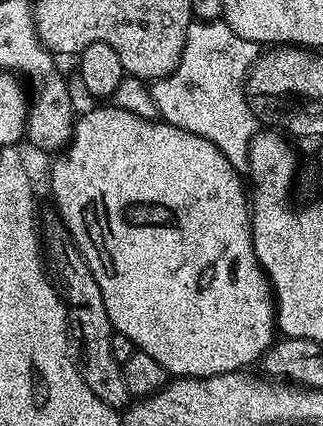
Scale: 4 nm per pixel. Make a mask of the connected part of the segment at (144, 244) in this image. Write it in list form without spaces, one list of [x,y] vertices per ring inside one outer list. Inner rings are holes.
[[[98,104],[95,110],[79,117],[74,124],[74,134],[70,145],[57,155],[54,167],[50,170],[50,194],[54,197],[57,217],[64,223],[67,232],[74,238],[78,251],[84,256],[96,284],[100,284],[100,296],[104,296],[104,308],[108,308],[108,320],[115,331],[128,340],[139,351],[152,356],[166,369],[167,375],[180,378],[207,378],[217,374],[232,374],[245,371],[257,363],[262,355],[276,341],[276,319],[274,317],[274,291],[270,288],[270,279],[266,277],[262,266],[256,260],[256,252],[250,235],[250,208],[248,190],[239,171],[204,136],[196,136],[179,126],[173,126],[161,120],[153,122],[150,118],[141,118],[122,106]]]

